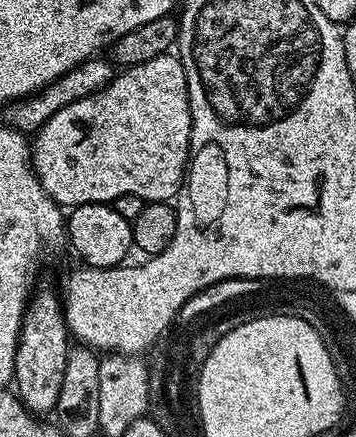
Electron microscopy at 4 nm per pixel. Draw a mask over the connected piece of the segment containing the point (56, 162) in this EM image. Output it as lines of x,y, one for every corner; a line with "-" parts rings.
176,54
160,55
152,61
143,61
134,67
126,67
120,73
114,74
113,80
102,91
83,97
55,113
46,121
41,130
36,132
31,143
31,158
33,171
39,177
46,193
61,204
65,199
82,199
85,203
112,204
115,197
123,197
123,193
135,193
135,197
143,197
146,203
163,203
176,200
187,174
189,166
189,142
191,141
191,105
187,91
185,67

